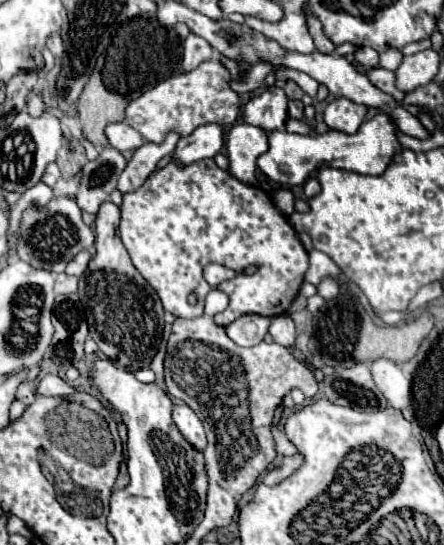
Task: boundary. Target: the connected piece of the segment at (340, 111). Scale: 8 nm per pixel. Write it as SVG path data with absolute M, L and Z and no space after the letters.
M337 97L335 101L327 105L323 119L329 125L329 129L353 135L359 129L359 125L363 123L365 113L367 113L367 107L361 107L349 99Z

